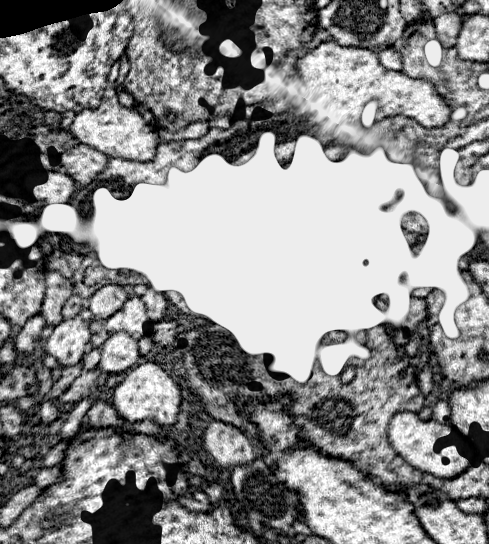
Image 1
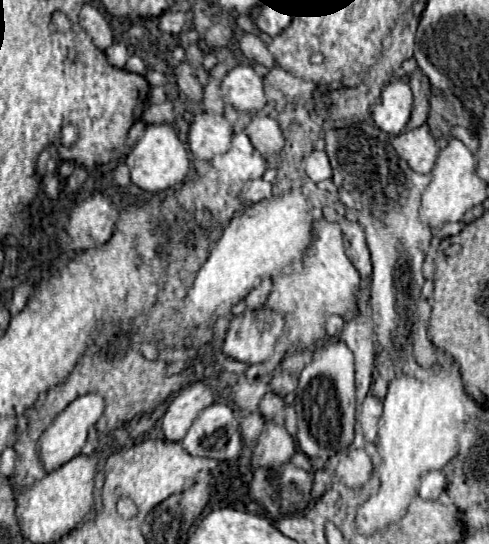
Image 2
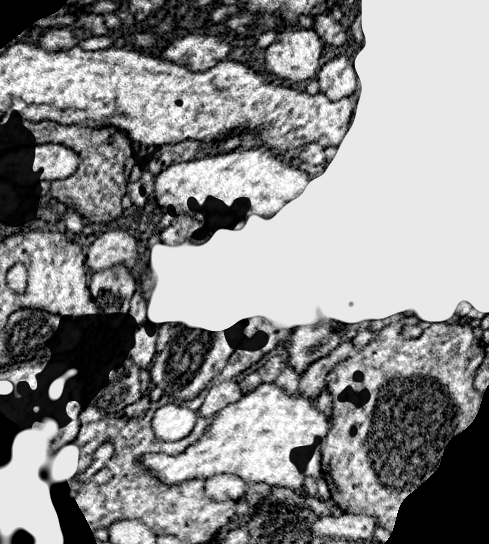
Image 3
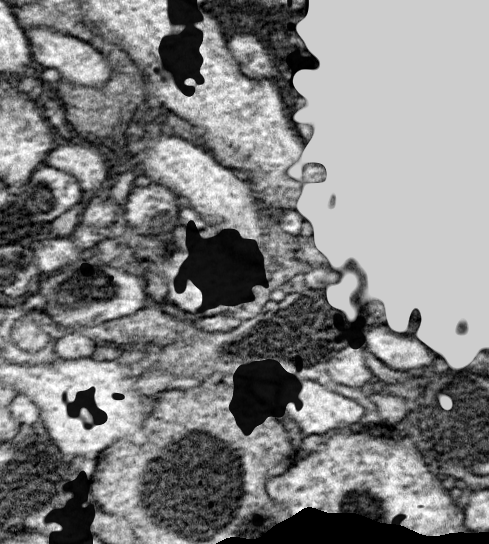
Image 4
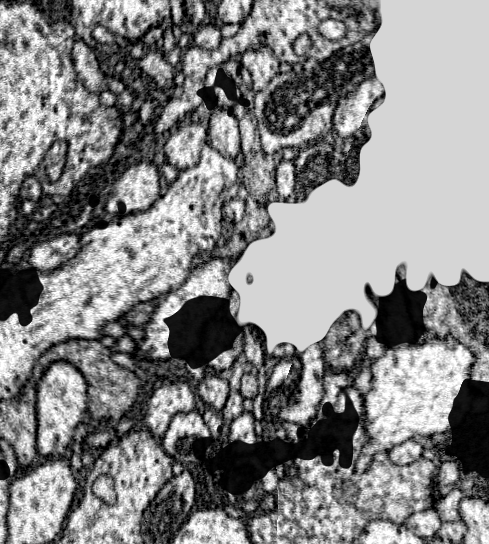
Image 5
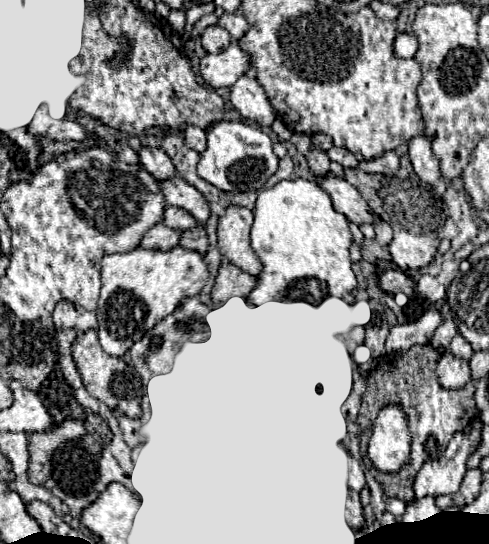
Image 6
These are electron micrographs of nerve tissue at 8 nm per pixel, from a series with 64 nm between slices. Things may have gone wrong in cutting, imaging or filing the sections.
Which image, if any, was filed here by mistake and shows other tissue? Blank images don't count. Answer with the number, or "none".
6

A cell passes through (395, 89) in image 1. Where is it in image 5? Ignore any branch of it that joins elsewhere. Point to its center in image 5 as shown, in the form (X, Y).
(421, 399)

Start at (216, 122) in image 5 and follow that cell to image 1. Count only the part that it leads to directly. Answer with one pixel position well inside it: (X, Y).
(106, 301)

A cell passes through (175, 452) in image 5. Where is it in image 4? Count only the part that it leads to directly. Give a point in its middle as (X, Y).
(49, 194)

